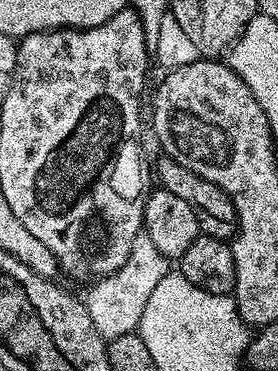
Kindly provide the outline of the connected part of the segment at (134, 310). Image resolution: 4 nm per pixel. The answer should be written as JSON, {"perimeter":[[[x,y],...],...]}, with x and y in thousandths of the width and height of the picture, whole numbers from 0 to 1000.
{"perimeter":[[[518,625],[496,631],[475,647],[471,679],[428,730],[338,763],[320,792],[306,798],[317,846],[363,906],[396,916],[489,892],[504,881],[514,833],[529,825],[547,784],[612,728],[612,704],[543,655],[543,642]]]}

